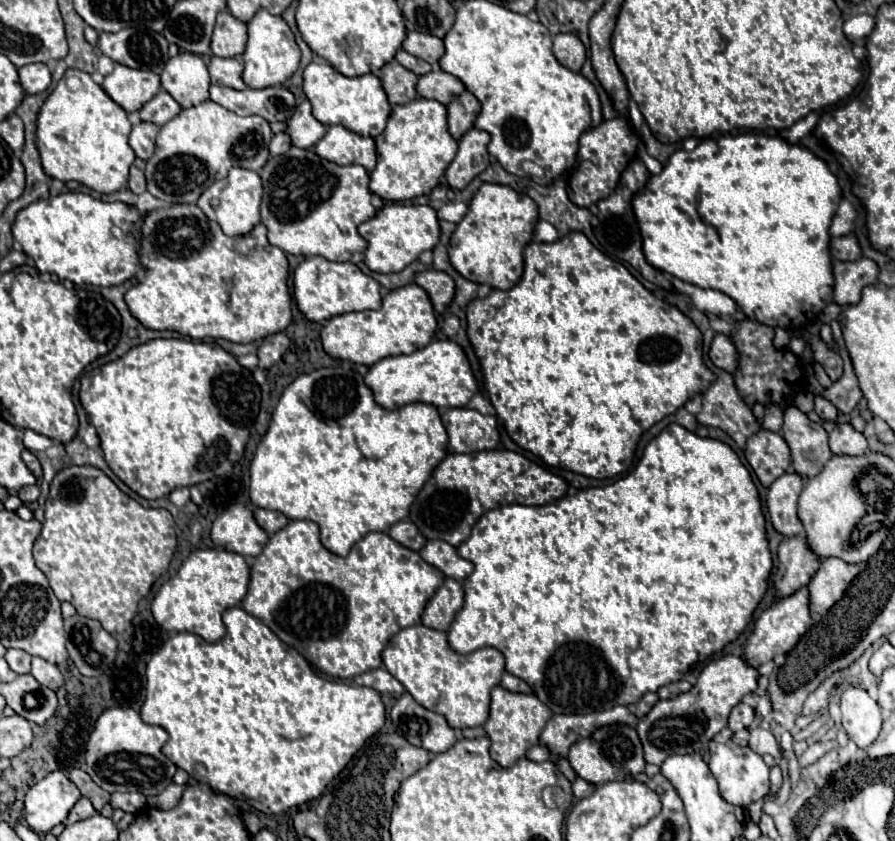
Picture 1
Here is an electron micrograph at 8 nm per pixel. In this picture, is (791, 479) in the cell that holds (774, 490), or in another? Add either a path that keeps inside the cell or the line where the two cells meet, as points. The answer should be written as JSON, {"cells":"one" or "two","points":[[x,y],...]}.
{"cells":"one","points":[[782,484]]}

